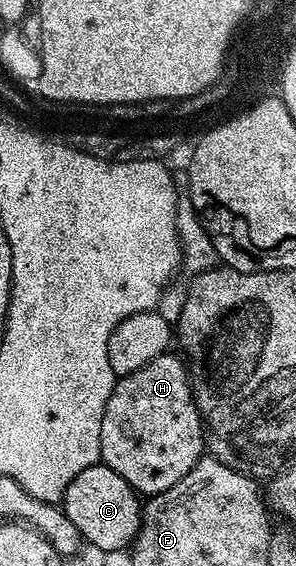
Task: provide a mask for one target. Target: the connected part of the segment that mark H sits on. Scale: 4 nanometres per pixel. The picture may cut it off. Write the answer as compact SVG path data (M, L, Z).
M162 353L138 372L123 375L102 412L100 462L118 472L140 496L174 488L206 454L204 420L192 398L189 367L179 353L172 353Z

